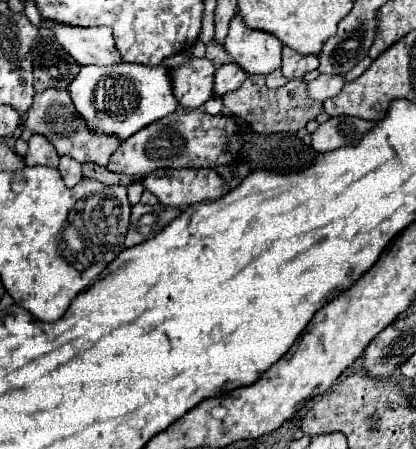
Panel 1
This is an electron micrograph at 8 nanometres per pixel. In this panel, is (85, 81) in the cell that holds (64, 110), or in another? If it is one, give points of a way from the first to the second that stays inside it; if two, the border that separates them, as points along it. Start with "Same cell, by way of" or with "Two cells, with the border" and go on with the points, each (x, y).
Two cells, with the border (67, 89), (70, 92), (73, 104), (76, 106), (76, 111), (85, 119), (85, 124), (88, 124), (88, 127), (93, 129), (93, 132), (98, 132)

